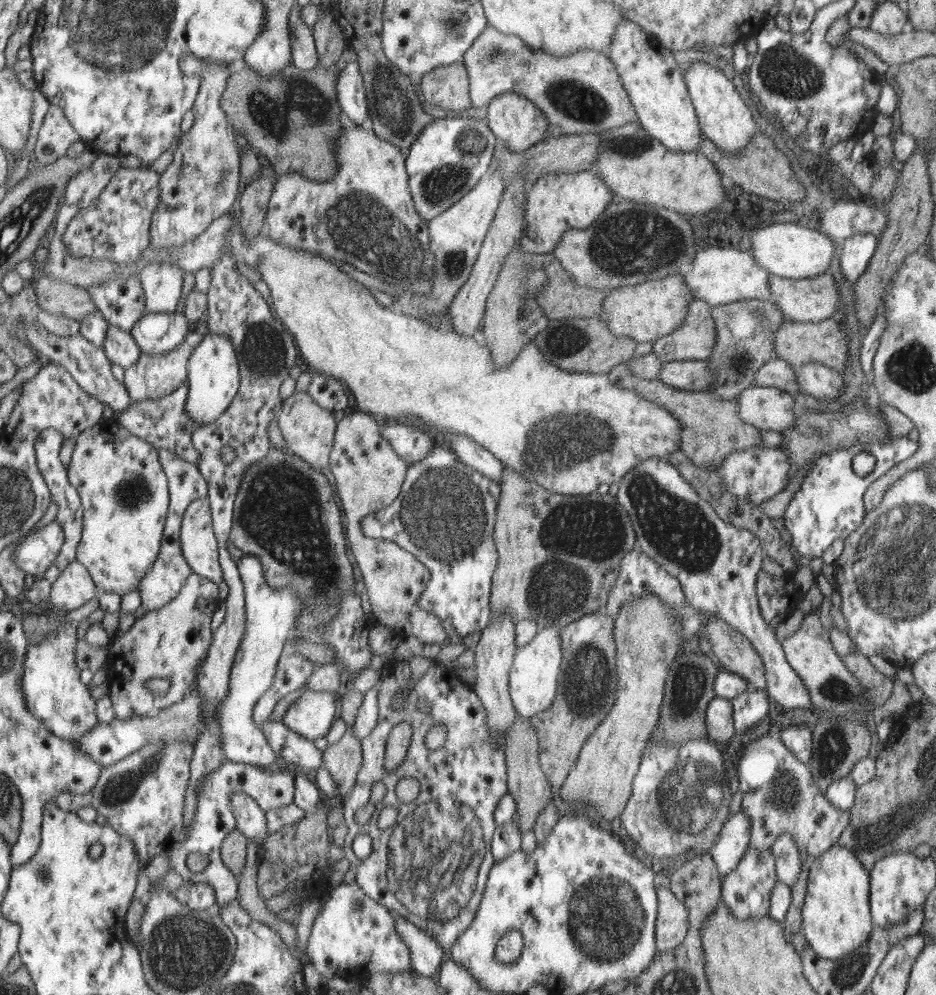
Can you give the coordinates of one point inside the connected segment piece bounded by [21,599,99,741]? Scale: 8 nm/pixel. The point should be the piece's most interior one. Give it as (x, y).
(51, 679)

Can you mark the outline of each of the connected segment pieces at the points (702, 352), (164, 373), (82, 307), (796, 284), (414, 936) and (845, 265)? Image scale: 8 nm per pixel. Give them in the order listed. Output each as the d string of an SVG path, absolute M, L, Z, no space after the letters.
M694 299L683 324L654 342L654 354L662 363L690 359L704 361L714 354L717 342L712 306Z
M193 329L182 344L172 351L158 354L142 354L140 360L130 367L125 368L124 386L132 401L146 399L162 399L163 396L171 395L187 382L187 367L190 366L190 358L194 350L204 340L202 334Z
M44 277L35 283L35 288L40 312L81 322L84 316L98 311L86 289Z
M824 273L820 276L809 277L806 279L786 279L773 276L771 279L771 296L776 308L784 312L784 316L789 320L798 323L820 322L832 319L838 311L840 297L836 289L836 281L830 274Z
M398 918L396 926L401 939L411 950L411 973L435 978L442 962L447 958L441 944L412 924L412 921Z
M856 235L841 241L840 267L846 281L856 283L866 271L878 248L878 237Z

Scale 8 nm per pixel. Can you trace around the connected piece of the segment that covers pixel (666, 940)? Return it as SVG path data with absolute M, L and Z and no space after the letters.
M665 885L658 887L658 920L654 927L655 940L662 952L678 947L689 931L686 905Z

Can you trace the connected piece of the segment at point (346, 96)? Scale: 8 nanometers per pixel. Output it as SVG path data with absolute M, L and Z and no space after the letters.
M341 61L342 72L338 81L338 99L342 112L350 121L363 127L370 126L370 103L363 84L362 69L356 61Z

